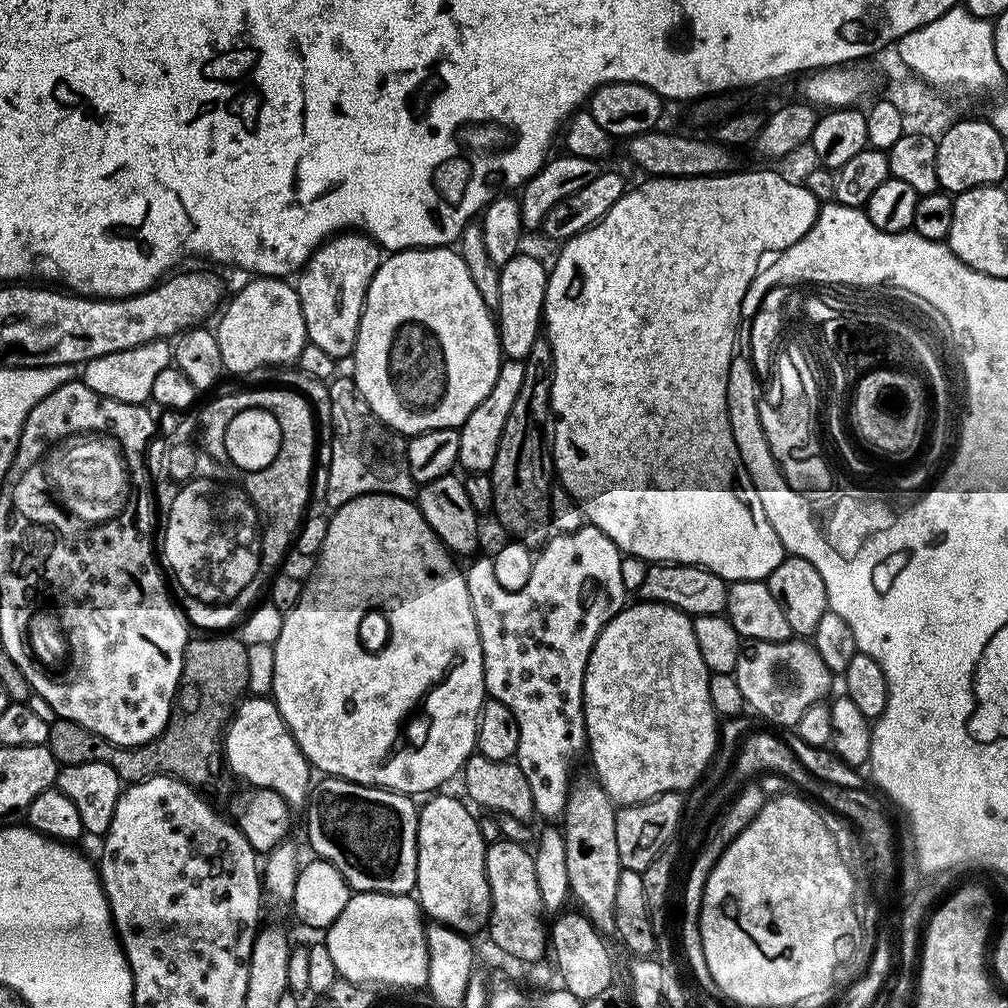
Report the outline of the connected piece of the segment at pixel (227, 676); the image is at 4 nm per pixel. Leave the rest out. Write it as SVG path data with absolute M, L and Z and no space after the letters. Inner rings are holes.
M193 635L184 647L184 661L180 685L176 688L176 701L172 704L172 713L168 724L150 742L140 744L136 748L116 748L108 740L98 734L86 730L86 726L78 726L78 722L56 719L48 726L48 748L54 754L57 765L78 766L82 762L106 762L106 766L114 766L114 774L125 785L137 784L149 780L151 776L172 776L175 780L190 785L201 794L216 792L224 784L226 761L224 758L224 733L228 722L236 711L238 701L248 692L250 678L250 662L248 661L248 645L243 644L239 635L232 636L196 636Z

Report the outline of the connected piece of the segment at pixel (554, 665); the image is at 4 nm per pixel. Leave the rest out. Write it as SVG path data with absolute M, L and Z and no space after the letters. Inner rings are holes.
M590 523L573 532L549 535L535 553L530 582L522 590L506 590L493 583L489 588L478 588L469 578L470 606L478 626L484 659L484 687L493 700L502 702L518 722L518 750L514 762L526 774L534 797L534 813L552 822L563 817L568 801L568 789L574 783L572 763L579 752L585 751L588 735L584 725L584 675L590 650L598 634L626 607L626 593L622 586L621 550L602 530Z

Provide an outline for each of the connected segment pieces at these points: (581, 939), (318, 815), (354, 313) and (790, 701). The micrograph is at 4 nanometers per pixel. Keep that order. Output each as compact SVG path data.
M564 910L550 924L550 952L556 955L563 991L574 994L581 1002L593 1000L607 993L612 984L612 956L604 945L605 937L579 911Z
M324 776L315 781L310 792L310 799L306 805L308 812L308 844L313 848L319 859L330 862L346 878L349 888L353 893L357 892L385 892L395 896L403 896L411 893L416 886L418 874L418 804L411 795L402 792L391 792L388 788L374 788L370 784L355 784L349 780L339 780L337 776Z
M345 230L325 240L295 277L309 344L326 350L338 362L355 353L364 299L381 259L382 249L371 236L359 230Z
M804 638L782 642L757 640L740 649L738 666L734 673L742 698L749 709L765 716L772 724L794 726L810 706L821 703L832 688L834 674L822 662L815 644Z

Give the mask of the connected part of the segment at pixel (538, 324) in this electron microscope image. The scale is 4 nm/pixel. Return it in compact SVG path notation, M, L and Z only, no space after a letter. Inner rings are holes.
M517 254L499 267L499 274L499 303L494 316L498 321L500 351L509 360L524 361L542 332L549 269L536 256Z

